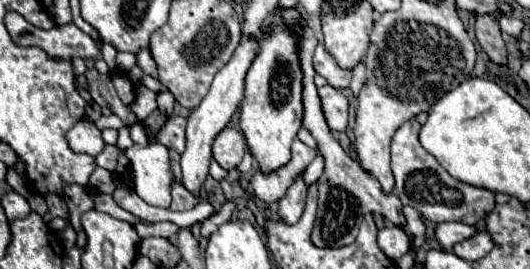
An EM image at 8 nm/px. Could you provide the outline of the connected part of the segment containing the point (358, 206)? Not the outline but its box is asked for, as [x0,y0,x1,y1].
[297,16,405,248]

